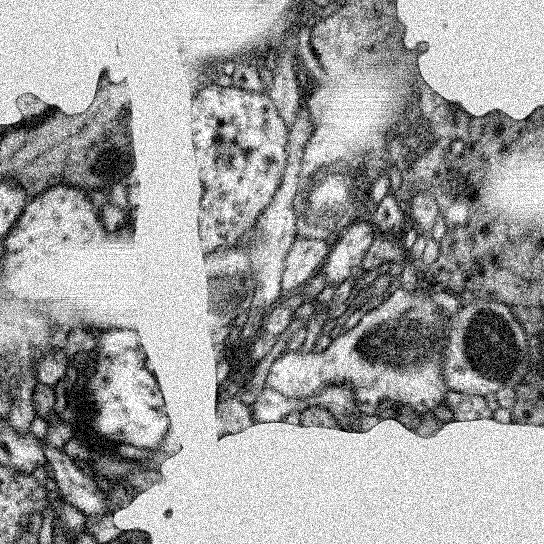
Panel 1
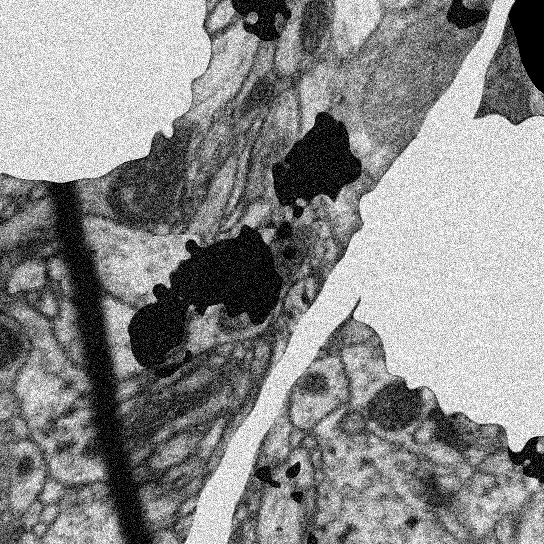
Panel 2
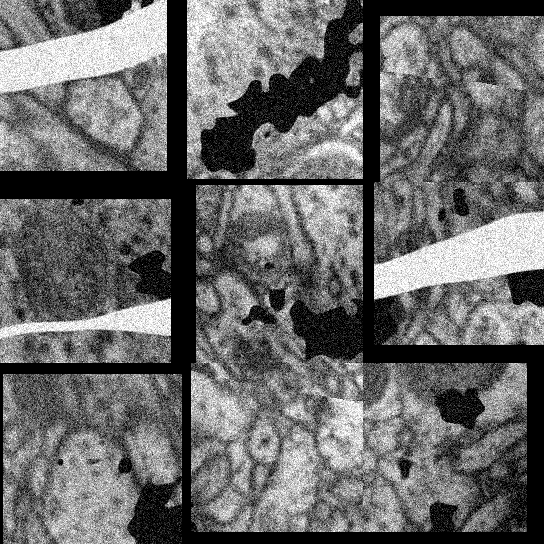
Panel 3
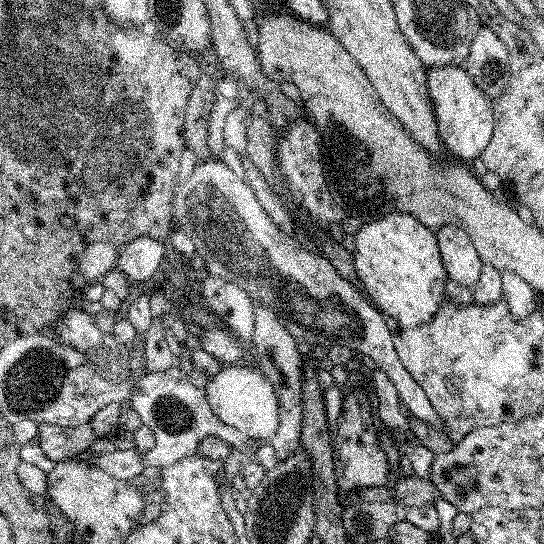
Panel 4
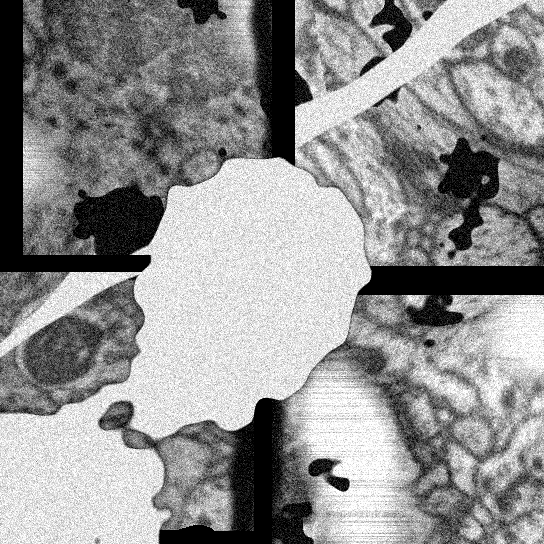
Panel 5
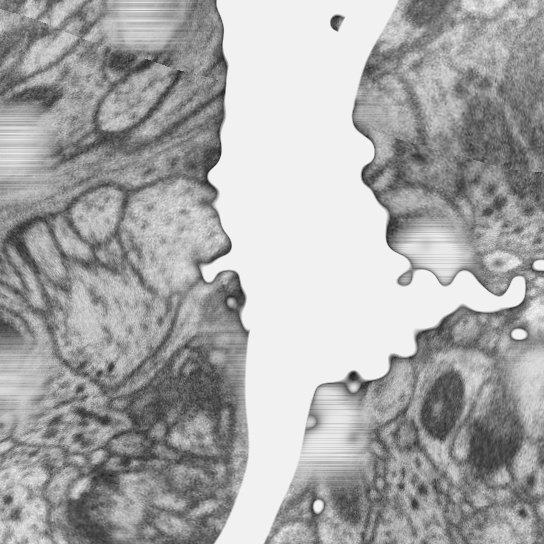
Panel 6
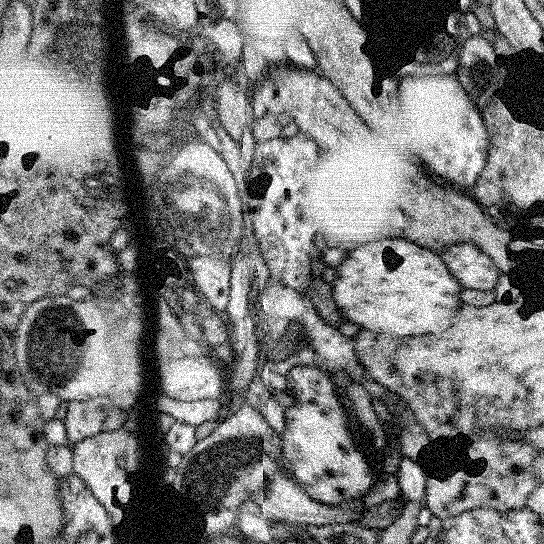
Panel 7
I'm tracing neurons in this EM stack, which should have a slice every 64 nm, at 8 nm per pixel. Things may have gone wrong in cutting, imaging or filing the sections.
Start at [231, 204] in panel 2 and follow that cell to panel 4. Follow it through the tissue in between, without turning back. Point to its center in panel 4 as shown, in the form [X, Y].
[234, 133]

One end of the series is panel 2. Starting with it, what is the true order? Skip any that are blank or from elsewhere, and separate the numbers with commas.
2, 6, 4, 5, 7, 1, 3

